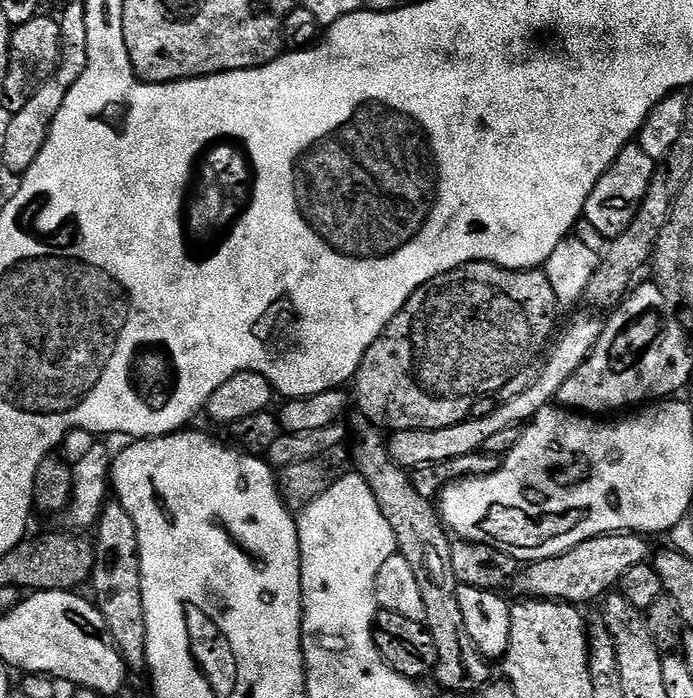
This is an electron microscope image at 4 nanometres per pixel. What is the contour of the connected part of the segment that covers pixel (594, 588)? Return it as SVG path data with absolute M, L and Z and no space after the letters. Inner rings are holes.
M614 532L610 536L590 538L578 546L574 546L569 552L563 552L561 556L531 561L525 567L528 569L525 572L523 569L514 581L517 597L530 600L558 600L565 604L575 604L577 606L585 606L584 604L590 603L591 600L597 599L596 601L599 601L619 585L620 580L633 566L649 563L650 552L648 556L648 544L644 540L647 539L640 534Z

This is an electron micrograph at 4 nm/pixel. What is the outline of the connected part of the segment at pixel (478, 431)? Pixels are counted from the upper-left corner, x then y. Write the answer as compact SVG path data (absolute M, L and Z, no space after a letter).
M588 315L592 316L578 317L565 330L560 341L559 338L555 341L556 346L554 344L547 353L548 361L540 364L540 373L534 381L534 386L529 386L525 392L518 394L518 398L505 400L493 412L473 415L454 426L442 426L434 430L411 428L393 432L386 440L390 458L399 468L405 470L415 470L434 462L450 462L451 459L466 458L466 454L474 454L486 449L486 441L509 426L520 428L527 425L528 421L533 420L543 408L549 407L556 400L558 390L562 390L562 385L570 378L570 374L574 374L574 370L578 370L578 366L582 366L582 362L586 362L586 358L594 350L605 321L596 317L599 315Z

